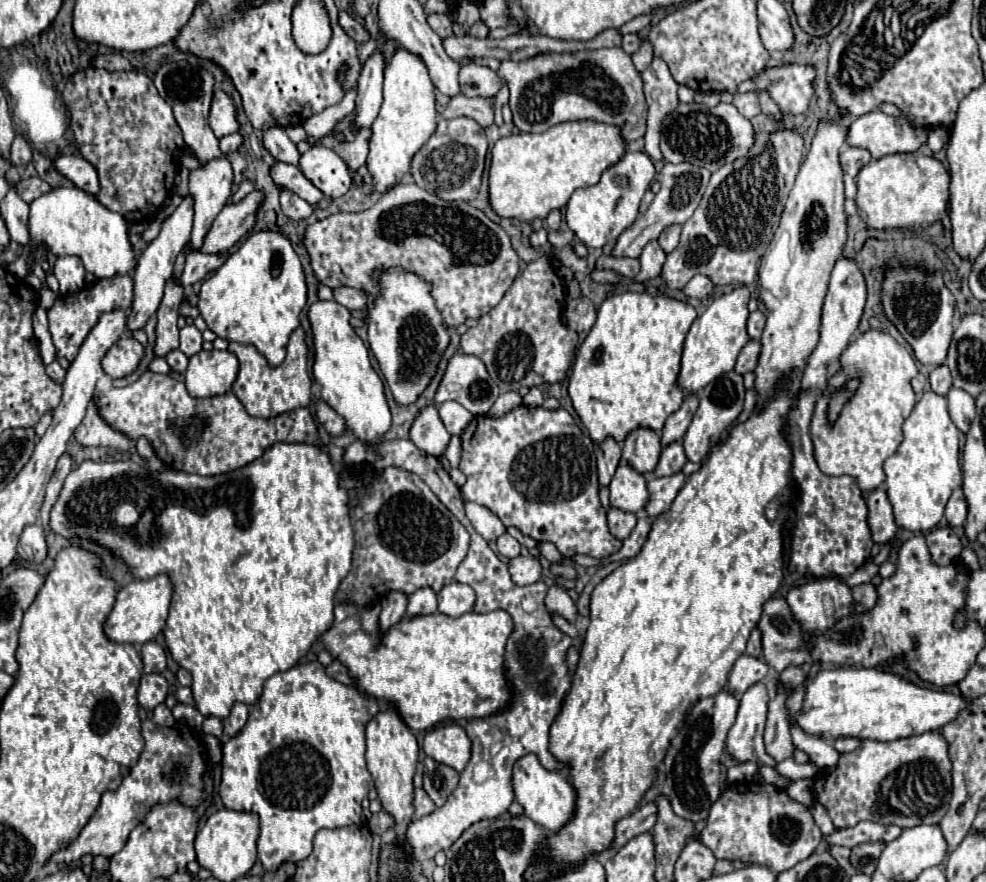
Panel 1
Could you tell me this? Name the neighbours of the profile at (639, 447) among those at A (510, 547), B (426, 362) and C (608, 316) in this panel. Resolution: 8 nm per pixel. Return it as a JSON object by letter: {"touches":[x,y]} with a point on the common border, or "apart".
{"A":"apart","B":"apart","C":{"touches":[639,427]}}

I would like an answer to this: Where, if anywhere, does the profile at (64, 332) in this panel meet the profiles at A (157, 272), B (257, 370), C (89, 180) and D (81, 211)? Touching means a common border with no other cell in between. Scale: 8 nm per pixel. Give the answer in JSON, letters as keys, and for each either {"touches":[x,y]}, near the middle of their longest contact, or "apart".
{"A":{"touches":[133,292]},"B":"apart","C":"apart","D":{"touches":[113,277]}}

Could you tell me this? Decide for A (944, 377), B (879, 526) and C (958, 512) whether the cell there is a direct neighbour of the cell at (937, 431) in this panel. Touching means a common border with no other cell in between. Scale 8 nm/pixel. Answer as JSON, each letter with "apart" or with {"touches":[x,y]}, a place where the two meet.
{"A":{"touches":[936,392]},"B":{"touches":[892,507]},"C":{"touches":[948,500]}}

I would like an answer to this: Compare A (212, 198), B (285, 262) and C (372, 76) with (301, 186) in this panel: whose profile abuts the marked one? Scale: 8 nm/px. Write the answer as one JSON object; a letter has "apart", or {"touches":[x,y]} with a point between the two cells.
{"A":"apart","B":"apart","C":"apart"}

